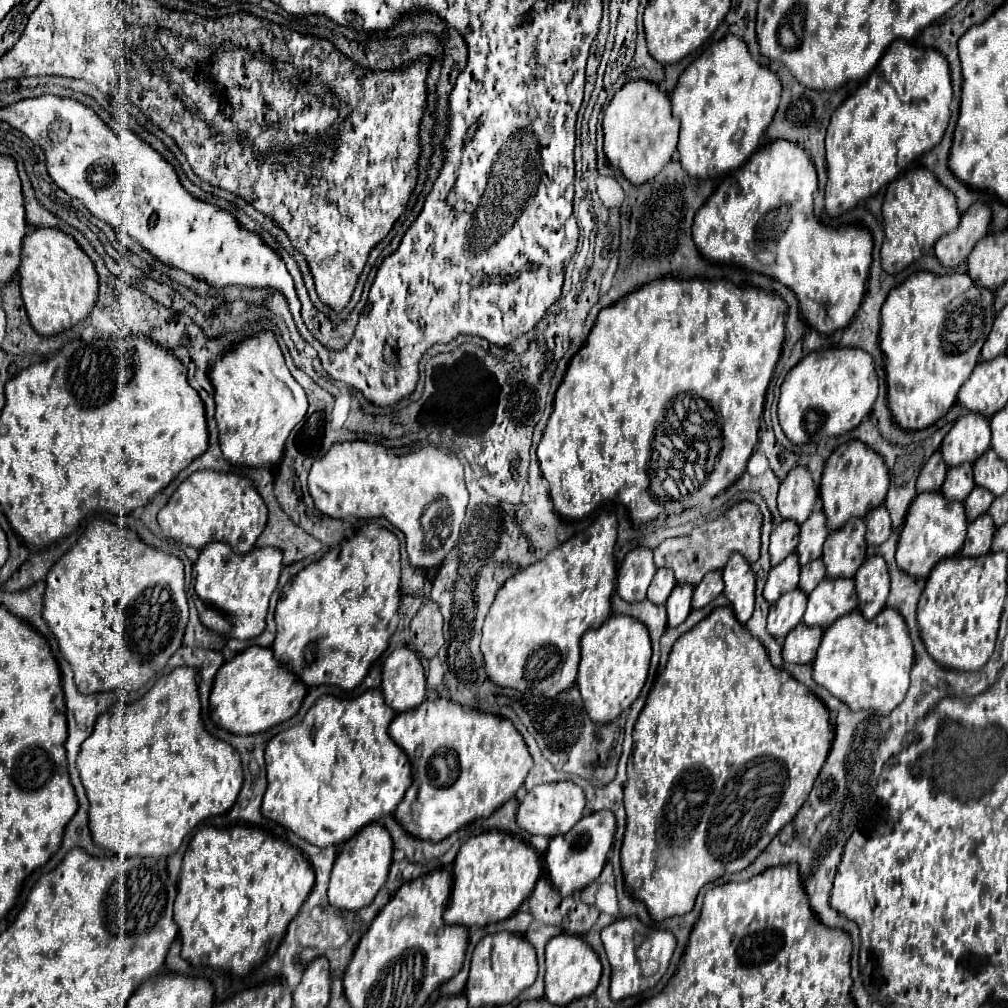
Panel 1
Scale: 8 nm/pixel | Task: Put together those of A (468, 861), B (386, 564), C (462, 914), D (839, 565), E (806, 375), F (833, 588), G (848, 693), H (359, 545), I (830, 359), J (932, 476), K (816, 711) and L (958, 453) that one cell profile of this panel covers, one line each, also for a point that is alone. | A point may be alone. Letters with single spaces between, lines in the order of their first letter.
A C
B H
D
E I
F
G
J
K
L

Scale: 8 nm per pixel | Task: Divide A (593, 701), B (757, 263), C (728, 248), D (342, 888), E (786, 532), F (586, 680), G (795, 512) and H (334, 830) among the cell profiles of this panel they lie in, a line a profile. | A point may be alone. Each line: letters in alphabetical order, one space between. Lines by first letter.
A F
B C
D
E
G
H

